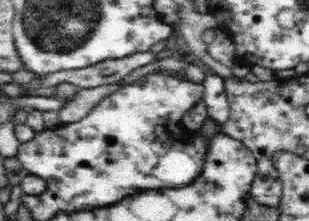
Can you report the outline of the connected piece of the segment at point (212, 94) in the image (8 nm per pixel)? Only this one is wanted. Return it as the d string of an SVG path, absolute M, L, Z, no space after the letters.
M216 73L207 76L203 81L204 86L203 102L206 106L208 117L216 125L223 127L228 121L230 115L230 106L228 105L227 95L222 78Z

